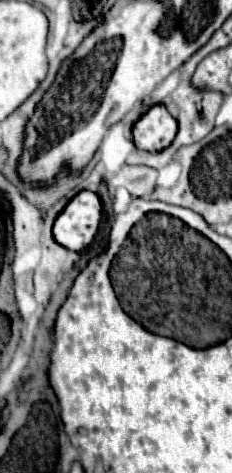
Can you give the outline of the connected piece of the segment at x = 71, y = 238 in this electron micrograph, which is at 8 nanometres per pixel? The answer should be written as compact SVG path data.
M81 191L59 213L53 225L55 241L71 251L83 251L97 235L101 223L101 199L97 193Z

